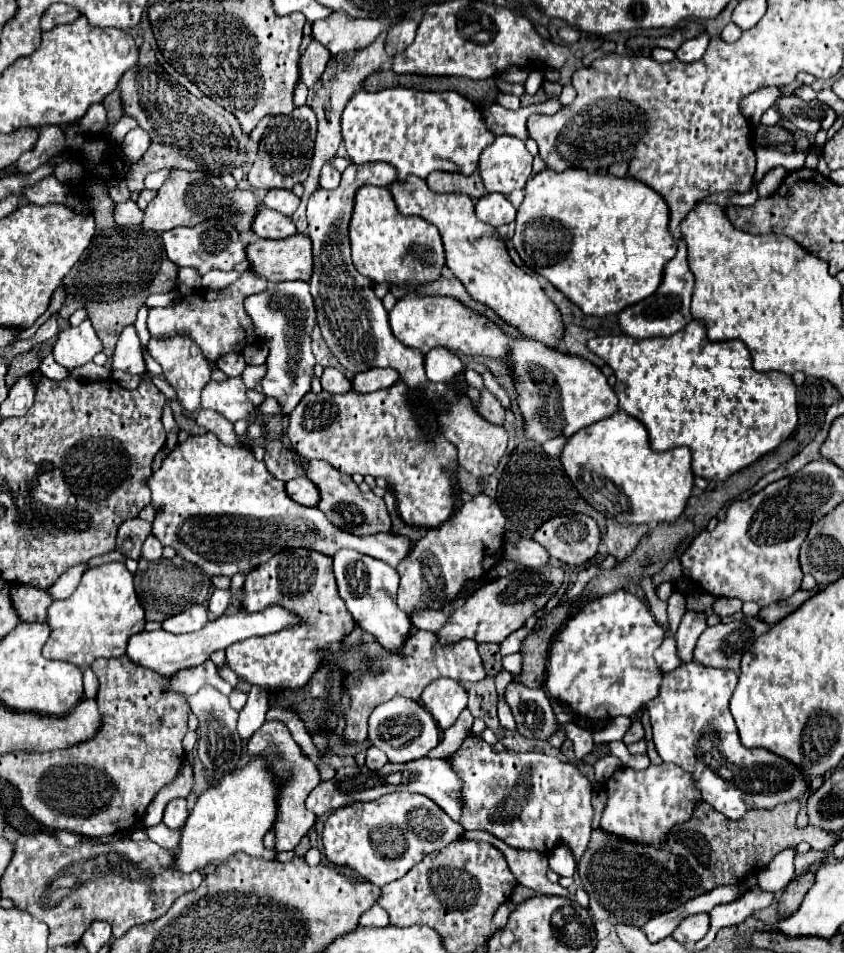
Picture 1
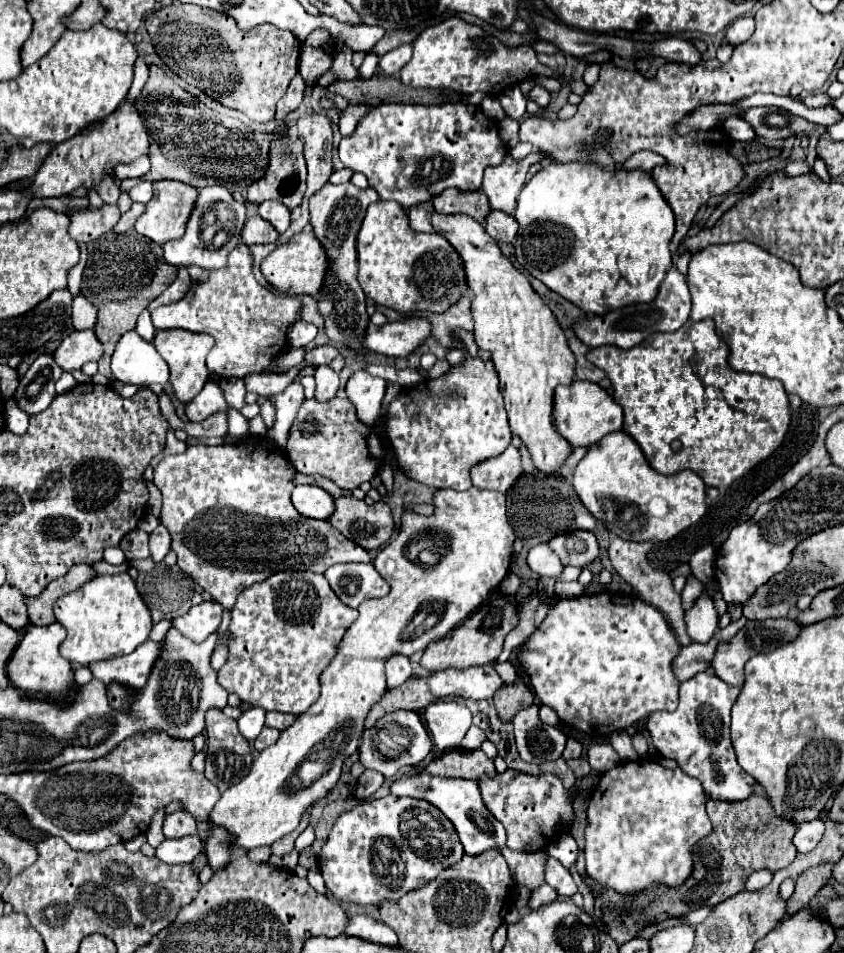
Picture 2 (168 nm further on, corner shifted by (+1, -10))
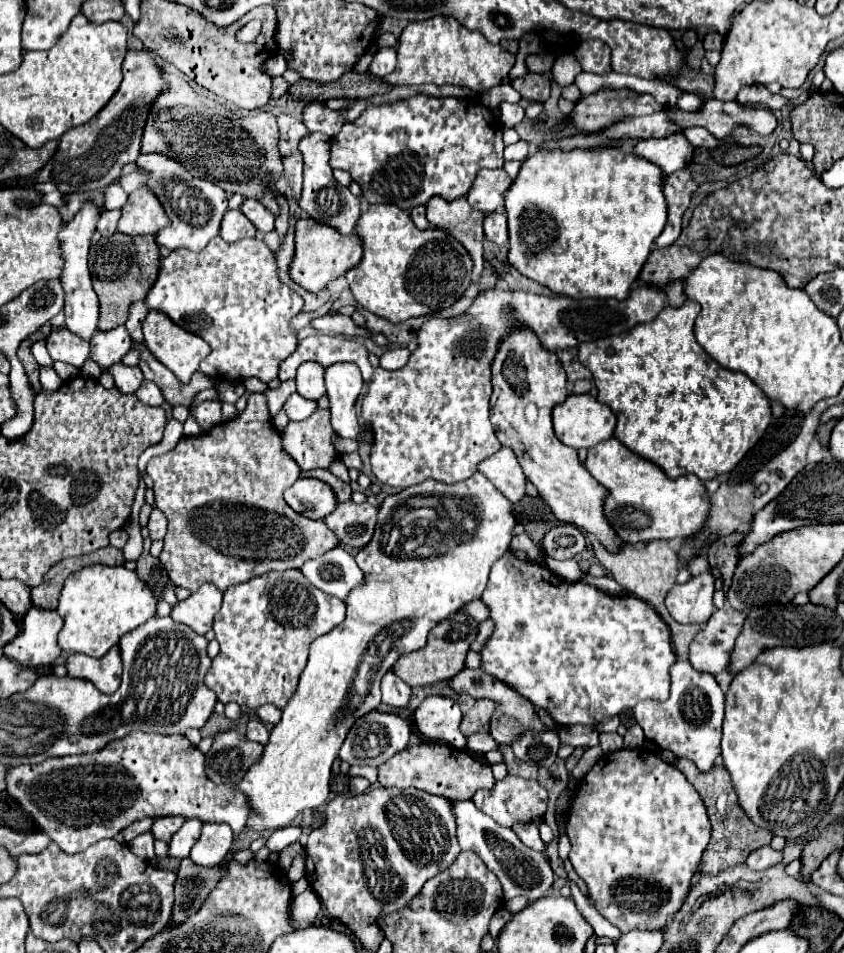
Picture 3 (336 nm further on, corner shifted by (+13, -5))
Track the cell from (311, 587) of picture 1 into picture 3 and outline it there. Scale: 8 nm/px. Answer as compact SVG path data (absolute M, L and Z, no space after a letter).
M299 569L267 573L263 593L261 577L233 585L225 591L223 607L213 623L221 651L205 675L205 685L215 691L221 703L235 701L249 709L271 703L283 709L297 689L309 645L319 635L335 629L343 619L345 603L311 585Z

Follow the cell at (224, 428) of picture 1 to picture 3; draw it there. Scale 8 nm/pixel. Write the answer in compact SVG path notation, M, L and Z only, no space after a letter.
M211 399L211 401L205 401L201 405L197 405L193 409L193 415L197 419L197 423L209 431L211 427L219 425L221 423L221 401L219 399Z

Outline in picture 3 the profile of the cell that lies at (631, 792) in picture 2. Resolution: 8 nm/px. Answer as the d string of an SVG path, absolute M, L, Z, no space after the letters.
M619 749L615 753L603 755L593 769L583 777L581 787L577 791L577 797L567 813L567 821L565 821L565 833L571 841L571 853L569 853L569 861L573 865L573 869L577 871L577 875L585 881L587 885L587 893L589 897L595 901L595 909L613 925L619 927L621 933L627 933L631 929L665 929L669 919L675 917L675 913L681 909L683 901L687 899L689 891L691 891L691 883L693 877L697 873L697 869L701 869L701 855L709 843L711 837L711 825L709 825L709 817L705 811L705 805L697 793L697 789L687 781L687 777L673 765L665 763L657 753L645 751L645 749Z

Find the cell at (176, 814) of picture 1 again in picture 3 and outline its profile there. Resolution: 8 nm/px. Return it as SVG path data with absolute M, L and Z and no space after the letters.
M161 817L153 823L151 827L151 833L155 835L155 839L161 839L165 843L171 841L171 837L179 831L179 827L185 823L185 819L181 817Z

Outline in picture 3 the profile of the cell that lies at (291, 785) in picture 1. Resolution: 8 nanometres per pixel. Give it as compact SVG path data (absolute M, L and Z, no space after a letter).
M249 721L247 723L247 739L265 745L269 741L269 731L261 721Z

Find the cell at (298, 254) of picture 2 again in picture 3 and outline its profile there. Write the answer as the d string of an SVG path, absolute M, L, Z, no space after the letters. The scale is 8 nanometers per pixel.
M301 217L295 227L295 259L291 265L291 277L307 291L321 291L329 281L345 275L363 259L363 243L357 233L343 235L327 223L319 223L309 217Z

